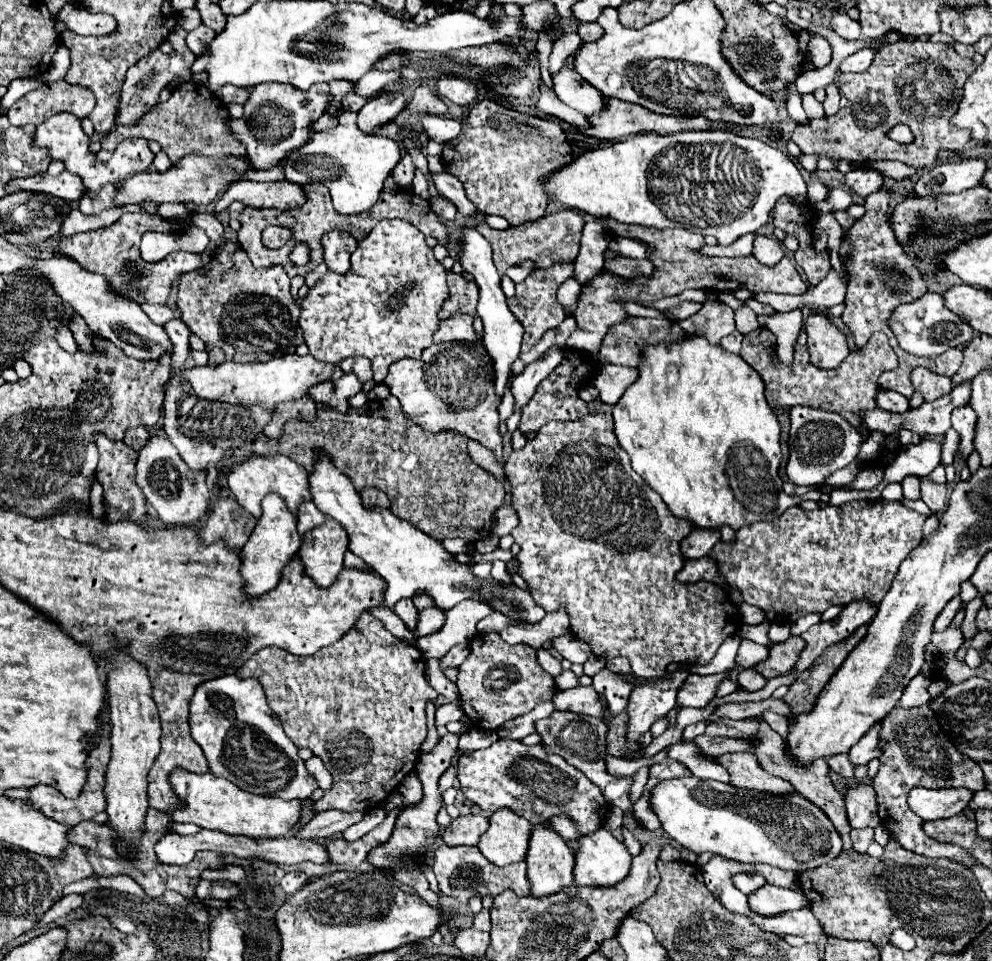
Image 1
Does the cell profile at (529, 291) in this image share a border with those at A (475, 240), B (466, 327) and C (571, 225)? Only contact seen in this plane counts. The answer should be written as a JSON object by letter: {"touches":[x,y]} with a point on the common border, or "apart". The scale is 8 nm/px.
{"A":{"touches":[517,321]},"B":"apart","C":{"touches":[552,265]}}

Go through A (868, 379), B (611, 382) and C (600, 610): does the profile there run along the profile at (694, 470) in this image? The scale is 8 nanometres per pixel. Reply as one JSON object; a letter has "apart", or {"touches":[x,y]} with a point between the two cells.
{"A":{"touches":[759,377]},"B":{"touches":[627,388]},"C":{"touches":[643,478]}}

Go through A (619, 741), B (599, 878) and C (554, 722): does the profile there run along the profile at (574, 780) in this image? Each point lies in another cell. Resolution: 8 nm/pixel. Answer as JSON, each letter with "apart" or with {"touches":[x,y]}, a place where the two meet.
{"A":"apart","B":{"touches":[592,831]},"C":{"touches":[578,770]}}

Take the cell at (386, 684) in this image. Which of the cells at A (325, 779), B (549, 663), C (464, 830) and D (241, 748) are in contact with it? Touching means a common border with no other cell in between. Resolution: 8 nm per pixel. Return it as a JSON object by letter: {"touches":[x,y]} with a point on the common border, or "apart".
{"A":{"touches":[327,769]},"B":"apart","C":"apart","D":{"touches":[270,707]}}

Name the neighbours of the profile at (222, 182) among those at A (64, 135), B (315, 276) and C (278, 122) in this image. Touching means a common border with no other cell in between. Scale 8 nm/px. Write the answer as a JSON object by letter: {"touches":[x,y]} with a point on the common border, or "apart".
{"A":{"touches":[135,173]},"B":"apart","C":{"touches":[249,161]}}

